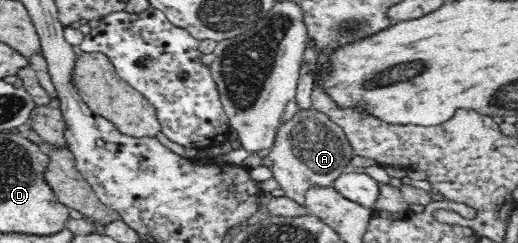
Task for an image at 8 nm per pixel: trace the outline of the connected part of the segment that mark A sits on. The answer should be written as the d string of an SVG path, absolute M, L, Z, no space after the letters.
M313 106L307 109L299 107L291 118L280 123L269 149L265 156L248 156L239 165L247 170L267 167L279 183L279 193L302 206L305 206L305 192L309 186L333 185L349 169L351 159L356 155L343 128Z

